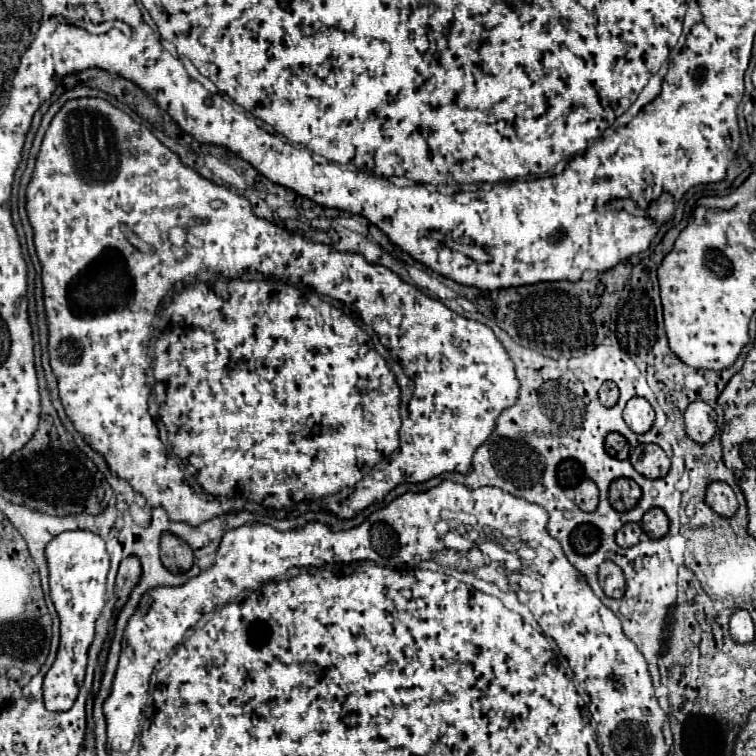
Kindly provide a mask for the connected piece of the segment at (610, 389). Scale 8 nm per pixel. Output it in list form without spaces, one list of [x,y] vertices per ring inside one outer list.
[[[605,382],[599,388],[599,398],[601,398],[603,406],[613,406],[617,402],[617,398],[619,398],[619,390],[617,390],[615,382]]]

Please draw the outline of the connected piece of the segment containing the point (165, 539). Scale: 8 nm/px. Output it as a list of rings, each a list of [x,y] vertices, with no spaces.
[[[163,532],[161,536],[161,562],[171,572],[185,572],[193,564],[193,552],[185,540],[173,536],[171,532]]]

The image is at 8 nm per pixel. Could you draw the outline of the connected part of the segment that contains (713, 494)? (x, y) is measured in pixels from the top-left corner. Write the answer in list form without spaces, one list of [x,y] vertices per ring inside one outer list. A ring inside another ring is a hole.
[[[713,482],[707,488],[707,504],[723,518],[731,518],[739,506],[733,488],[725,482]]]

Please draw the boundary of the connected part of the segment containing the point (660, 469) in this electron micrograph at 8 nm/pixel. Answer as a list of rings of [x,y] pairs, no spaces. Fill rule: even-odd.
[[[641,444],[629,456],[633,468],[647,478],[663,478],[671,466],[671,460],[657,444]]]

